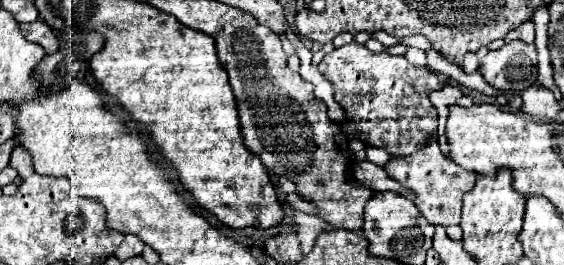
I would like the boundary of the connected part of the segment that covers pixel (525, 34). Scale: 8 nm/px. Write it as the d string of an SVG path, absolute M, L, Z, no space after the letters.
M526 20L524 24L520 24L512 32L508 32L506 38L504 38L504 42L516 40L516 38L522 40L522 42L526 42L526 44L532 44L532 40L534 40L534 24L532 24L532 20Z

